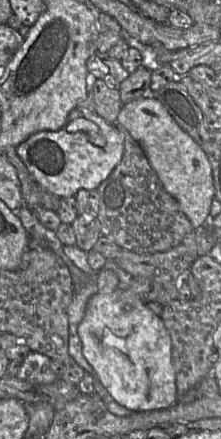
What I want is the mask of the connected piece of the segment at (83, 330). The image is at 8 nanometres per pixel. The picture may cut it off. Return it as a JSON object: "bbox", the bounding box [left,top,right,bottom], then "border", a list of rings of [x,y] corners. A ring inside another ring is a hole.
{"bbox":[78,288,178,412],"border":[[[128,288],[92,295],[78,335],[84,357],[115,402],[133,412],[167,409],[178,402],[169,333],[162,319]]]}

